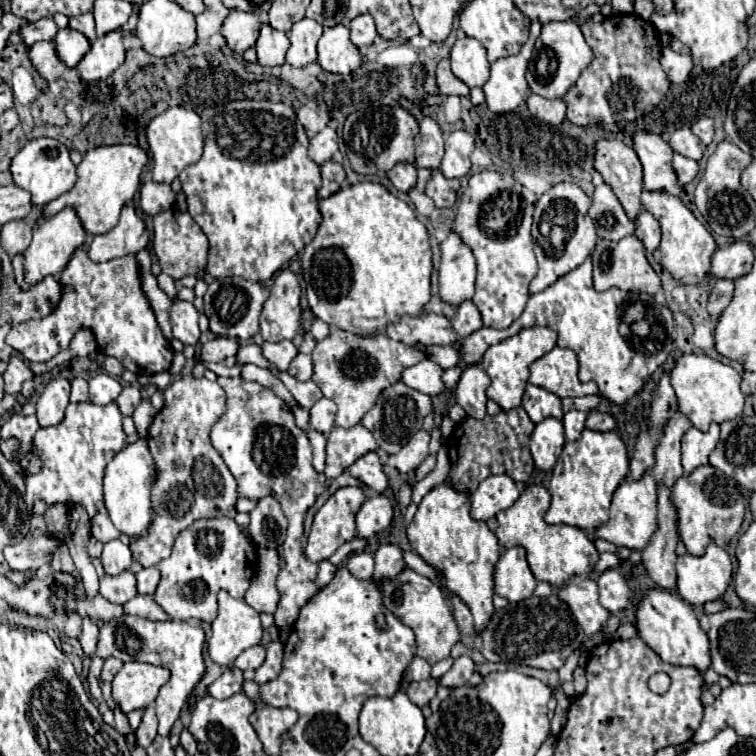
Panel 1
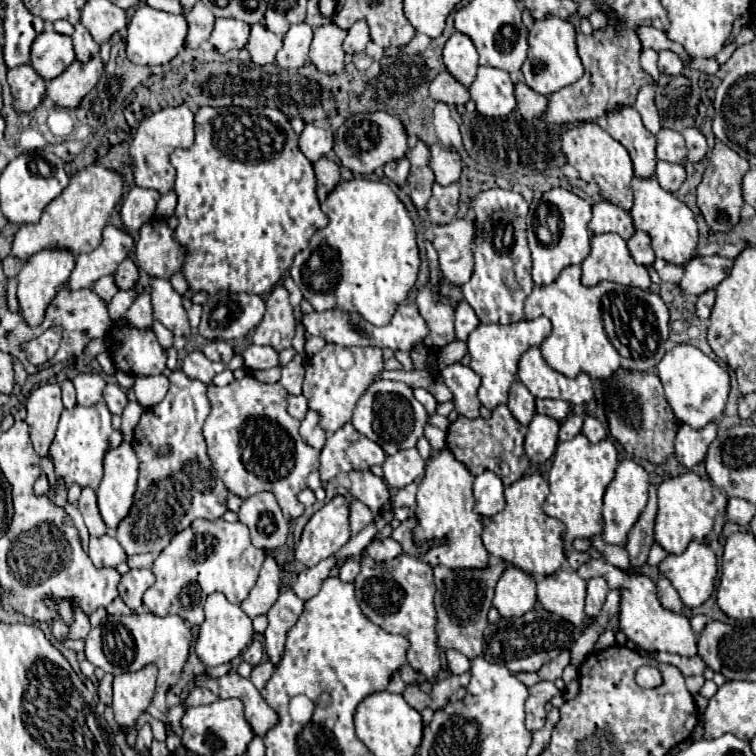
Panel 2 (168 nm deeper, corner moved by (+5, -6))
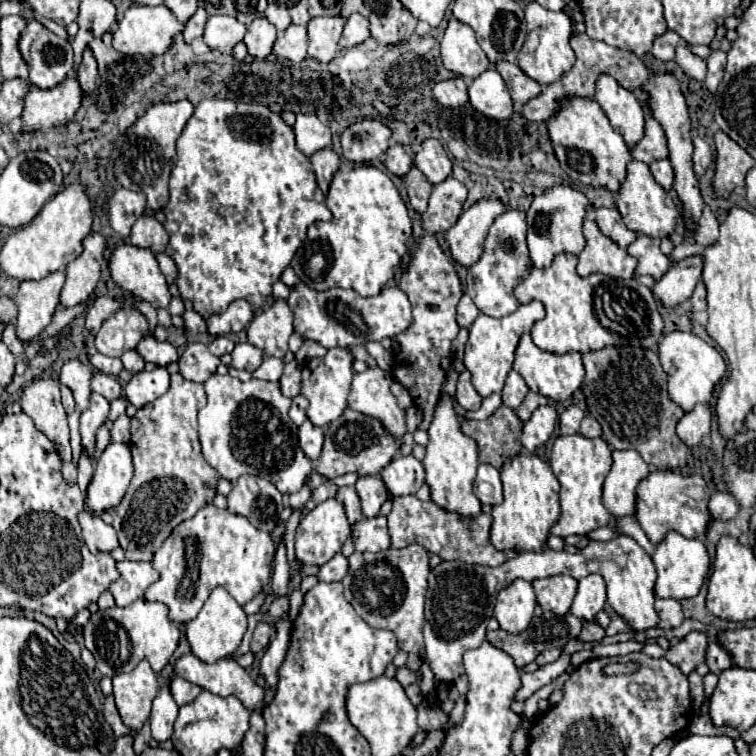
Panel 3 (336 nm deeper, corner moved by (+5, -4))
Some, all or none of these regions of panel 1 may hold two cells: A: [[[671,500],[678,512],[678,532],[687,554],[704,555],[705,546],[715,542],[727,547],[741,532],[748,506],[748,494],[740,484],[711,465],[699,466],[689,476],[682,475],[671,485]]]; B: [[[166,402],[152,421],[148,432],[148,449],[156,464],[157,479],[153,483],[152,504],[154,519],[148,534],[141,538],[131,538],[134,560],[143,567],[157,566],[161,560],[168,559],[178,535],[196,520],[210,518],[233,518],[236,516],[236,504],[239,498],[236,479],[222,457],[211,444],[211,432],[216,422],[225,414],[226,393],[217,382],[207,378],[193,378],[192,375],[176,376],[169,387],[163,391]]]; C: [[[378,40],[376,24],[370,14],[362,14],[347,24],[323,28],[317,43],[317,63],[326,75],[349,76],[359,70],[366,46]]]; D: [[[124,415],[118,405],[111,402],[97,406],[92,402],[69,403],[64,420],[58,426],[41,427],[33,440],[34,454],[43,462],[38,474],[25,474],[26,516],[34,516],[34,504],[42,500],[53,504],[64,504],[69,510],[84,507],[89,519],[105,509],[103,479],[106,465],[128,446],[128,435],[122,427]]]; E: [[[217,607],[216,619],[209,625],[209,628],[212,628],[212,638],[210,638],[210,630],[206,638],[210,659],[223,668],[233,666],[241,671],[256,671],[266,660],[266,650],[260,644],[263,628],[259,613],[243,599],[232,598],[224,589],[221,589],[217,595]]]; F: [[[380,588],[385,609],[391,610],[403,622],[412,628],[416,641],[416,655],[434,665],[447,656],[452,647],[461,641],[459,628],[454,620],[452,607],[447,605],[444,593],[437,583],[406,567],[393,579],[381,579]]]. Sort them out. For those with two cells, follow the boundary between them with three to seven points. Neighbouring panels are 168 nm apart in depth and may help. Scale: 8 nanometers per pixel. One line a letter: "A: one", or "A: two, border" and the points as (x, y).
A: one
B: one
C: two, border (347, 23), (351, 41), (362, 50)
D: one
E: two, border (259, 644), (248, 647), (232, 665)
F: one

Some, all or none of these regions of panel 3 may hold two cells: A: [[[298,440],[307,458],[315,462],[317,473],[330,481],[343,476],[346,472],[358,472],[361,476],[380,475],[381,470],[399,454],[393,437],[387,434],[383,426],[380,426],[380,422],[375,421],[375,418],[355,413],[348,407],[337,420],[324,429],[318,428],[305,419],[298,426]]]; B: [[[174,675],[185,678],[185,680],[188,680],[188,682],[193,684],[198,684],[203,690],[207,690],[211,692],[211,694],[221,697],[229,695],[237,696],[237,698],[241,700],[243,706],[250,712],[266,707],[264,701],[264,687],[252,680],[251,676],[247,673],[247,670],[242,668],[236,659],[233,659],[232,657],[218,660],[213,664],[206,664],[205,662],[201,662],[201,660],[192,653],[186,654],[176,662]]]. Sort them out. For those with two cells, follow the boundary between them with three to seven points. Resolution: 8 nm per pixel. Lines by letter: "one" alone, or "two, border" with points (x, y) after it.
A: two, border (324, 429), (321, 451), (314, 461)
B: one

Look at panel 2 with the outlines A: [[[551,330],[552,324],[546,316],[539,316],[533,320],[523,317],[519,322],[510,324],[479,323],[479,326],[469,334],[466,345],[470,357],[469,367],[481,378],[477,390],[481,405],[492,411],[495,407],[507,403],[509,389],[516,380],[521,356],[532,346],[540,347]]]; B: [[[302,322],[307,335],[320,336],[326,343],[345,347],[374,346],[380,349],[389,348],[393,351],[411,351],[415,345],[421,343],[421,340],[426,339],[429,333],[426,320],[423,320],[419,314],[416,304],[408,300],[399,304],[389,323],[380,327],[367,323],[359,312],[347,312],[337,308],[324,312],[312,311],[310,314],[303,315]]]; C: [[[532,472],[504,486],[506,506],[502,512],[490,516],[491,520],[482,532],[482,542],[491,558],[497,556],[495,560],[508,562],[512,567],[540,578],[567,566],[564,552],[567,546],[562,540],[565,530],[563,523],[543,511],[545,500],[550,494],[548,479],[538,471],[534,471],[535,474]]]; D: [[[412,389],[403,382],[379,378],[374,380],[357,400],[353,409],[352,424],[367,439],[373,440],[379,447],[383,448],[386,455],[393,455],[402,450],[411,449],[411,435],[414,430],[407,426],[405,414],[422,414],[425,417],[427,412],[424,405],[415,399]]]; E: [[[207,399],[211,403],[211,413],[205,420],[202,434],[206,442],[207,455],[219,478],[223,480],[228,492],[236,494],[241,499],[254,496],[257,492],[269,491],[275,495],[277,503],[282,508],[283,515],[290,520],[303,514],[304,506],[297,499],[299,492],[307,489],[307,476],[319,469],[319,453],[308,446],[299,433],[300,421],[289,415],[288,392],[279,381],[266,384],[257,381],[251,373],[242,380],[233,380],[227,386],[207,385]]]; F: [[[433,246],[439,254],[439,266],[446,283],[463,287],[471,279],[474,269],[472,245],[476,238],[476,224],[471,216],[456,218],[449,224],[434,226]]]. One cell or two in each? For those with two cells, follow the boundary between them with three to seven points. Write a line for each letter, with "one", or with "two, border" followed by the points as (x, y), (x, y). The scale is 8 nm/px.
A: one
B: one
C: one
D: one
E: one
F: one

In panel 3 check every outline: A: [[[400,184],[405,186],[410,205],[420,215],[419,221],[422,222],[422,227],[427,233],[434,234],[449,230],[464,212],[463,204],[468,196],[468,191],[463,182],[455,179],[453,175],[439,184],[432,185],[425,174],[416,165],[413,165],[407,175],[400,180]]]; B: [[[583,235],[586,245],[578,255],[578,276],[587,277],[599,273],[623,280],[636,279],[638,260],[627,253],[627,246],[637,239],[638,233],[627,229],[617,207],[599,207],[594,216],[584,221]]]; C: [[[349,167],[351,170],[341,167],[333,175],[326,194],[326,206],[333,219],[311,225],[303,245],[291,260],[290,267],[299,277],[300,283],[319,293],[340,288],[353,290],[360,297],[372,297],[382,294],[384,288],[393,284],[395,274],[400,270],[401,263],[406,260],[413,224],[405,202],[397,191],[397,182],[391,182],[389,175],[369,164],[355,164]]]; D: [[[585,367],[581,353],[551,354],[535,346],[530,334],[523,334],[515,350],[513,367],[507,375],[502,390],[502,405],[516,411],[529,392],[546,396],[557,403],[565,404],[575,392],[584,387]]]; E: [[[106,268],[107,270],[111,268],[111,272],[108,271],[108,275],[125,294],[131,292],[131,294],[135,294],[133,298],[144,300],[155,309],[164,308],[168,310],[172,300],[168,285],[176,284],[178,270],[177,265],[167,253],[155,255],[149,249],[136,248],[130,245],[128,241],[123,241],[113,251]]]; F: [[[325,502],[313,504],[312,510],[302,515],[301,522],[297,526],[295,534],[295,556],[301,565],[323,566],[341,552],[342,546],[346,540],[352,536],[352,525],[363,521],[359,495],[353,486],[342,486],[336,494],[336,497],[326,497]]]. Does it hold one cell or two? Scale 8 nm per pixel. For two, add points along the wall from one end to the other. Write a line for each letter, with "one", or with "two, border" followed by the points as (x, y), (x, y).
A: two, border (433, 185), (428, 197), (427, 207), (420, 215)
B: two, border (592, 217), (596, 226), (604, 235), (626, 249)
C: one
D: two, border (511, 369), (514, 369), (521, 376), (530, 391)
E: two, border (156, 255), (155, 259), (160, 272), (168, 284)
F: two, border (336, 496), (342, 503), (347, 519), (352, 524)

